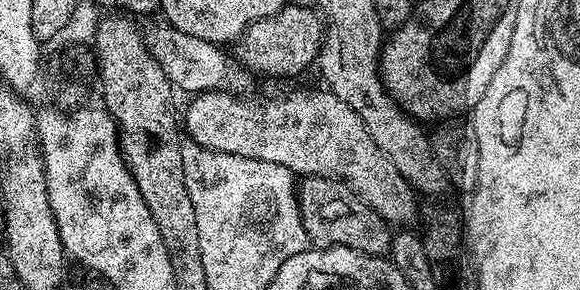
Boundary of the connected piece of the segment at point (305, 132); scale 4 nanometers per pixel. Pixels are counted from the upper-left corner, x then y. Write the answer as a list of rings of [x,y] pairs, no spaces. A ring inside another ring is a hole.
[[[322,91],[322,93],[289,93],[286,97],[277,97],[274,101],[269,102],[245,100],[249,99],[238,99],[231,93],[196,94],[196,96],[190,100],[193,102],[191,102],[186,109],[184,106],[183,109],[183,129],[187,134],[188,140],[193,141],[197,145],[201,145],[204,149],[210,149],[211,151],[219,151],[227,155],[243,155],[247,159],[263,159],[267,163],[279,163],[279,167],[287,167],[295,175],[330,176],[349,186],[349,188],[356,193],[359,200],[363,203],[367,203],[367,207],[374,209],[384,221],[388,221],[390,226],[393,227],[408,226],[405,224],[407,224],[416,213],[418,216],[418,198],[415,196],[413,188],[405,182],[403,175],[399,175],[399,171],[395,171],[395,163],[391,163],[391,159],[387,159],[387,155],[383,155],[383,151],[379,151],[379,147],[375,147],[375,139],[371,139],[371,135],[367,135],[367,127],[363,127],[363,119],[359,119],[359,115],[355,115],[355,111],[351,111],[351,107],[347,107],[347,103],[343,103],[335,94],[328,91]]]

